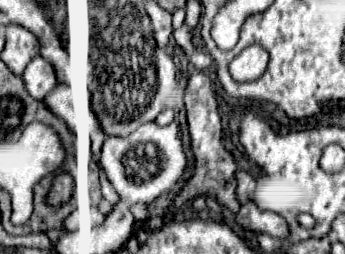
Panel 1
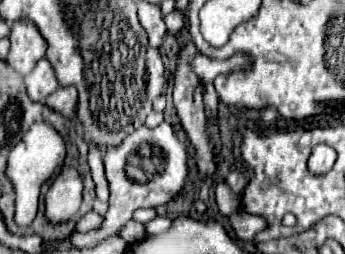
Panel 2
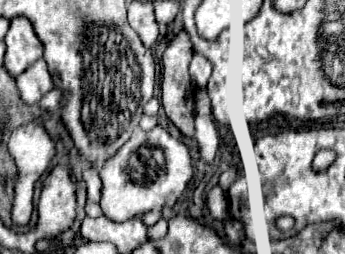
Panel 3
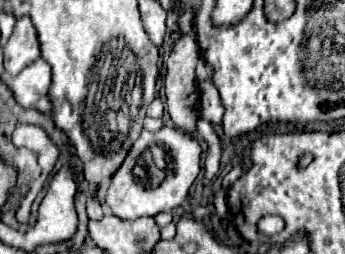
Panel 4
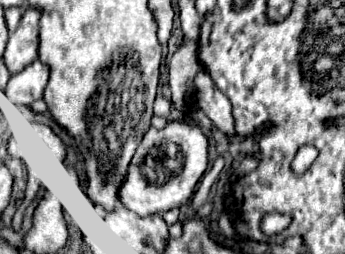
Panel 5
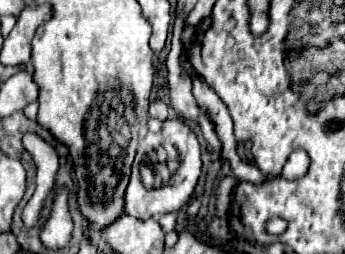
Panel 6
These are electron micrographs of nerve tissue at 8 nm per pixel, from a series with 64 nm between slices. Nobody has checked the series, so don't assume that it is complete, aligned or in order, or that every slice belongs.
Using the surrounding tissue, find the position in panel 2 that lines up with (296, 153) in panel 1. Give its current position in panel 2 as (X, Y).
(286, 153)

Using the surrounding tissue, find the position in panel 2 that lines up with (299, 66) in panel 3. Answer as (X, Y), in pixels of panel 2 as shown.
(295, 66)

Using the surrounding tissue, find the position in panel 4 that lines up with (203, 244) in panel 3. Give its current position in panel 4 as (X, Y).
(208, 244)

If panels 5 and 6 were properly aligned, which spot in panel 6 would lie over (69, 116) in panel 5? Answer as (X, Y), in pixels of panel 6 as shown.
(64, 120)

